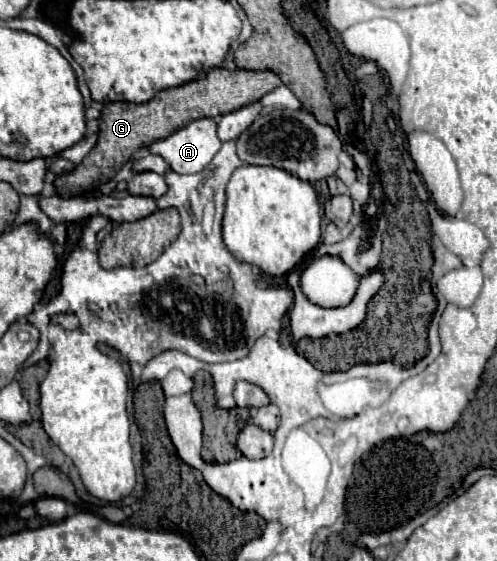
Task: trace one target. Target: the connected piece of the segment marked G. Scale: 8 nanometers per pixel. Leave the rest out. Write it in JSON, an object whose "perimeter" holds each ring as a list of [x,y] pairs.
{"perimeter":[[[214,69],[212,75],[204,75],[202,79],[194,79],[190,83],[184,83],[180,87],[164,89],[160,93],[170,93],[168,97],[154,97],[150,103],[142,105],[124,105],[124,103],[110,103],[104,107],[102,117],[100,117],[100,135],[96,147],[84,157],[84,161],[68,175],[58,175],[54,185],[56,185],[56,195],[58,197],[74,197],[82,195],[102,183],[110,181],[124,163],[132,159],[132,155],[142,149],[152,145],[154,141],[166,139],[180,127],[188,125],[190,121],[202,119],[202,117],[216,117],[224,115],[230,111],[236,111],[244,105],[250,105],[264,97],[266,93],[274,91],[280,85],[280,77],[274,71],[228,71],[228,69]]]}

